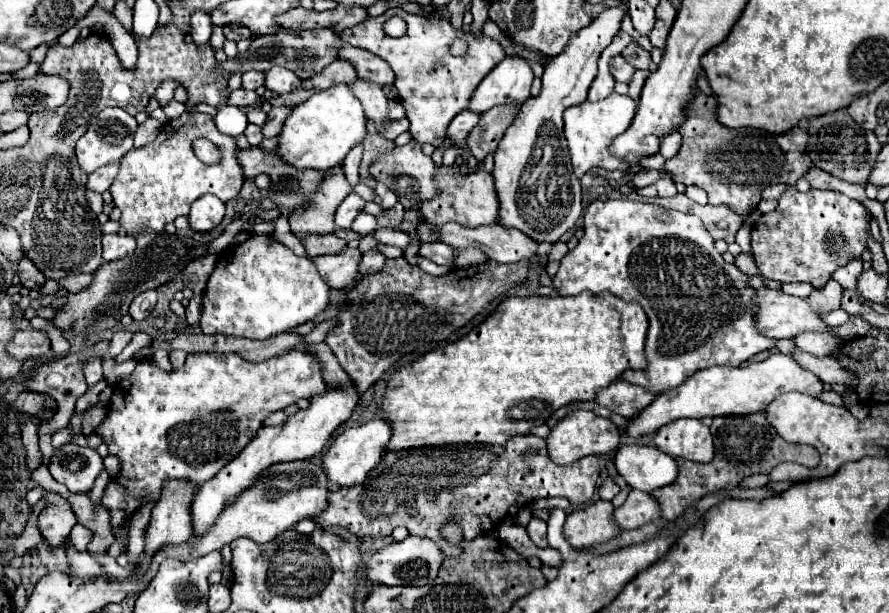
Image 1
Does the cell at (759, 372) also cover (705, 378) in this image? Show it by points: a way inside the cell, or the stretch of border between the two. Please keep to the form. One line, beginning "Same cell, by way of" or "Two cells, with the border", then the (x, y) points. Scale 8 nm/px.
Same cell, by way of (732, 383)

